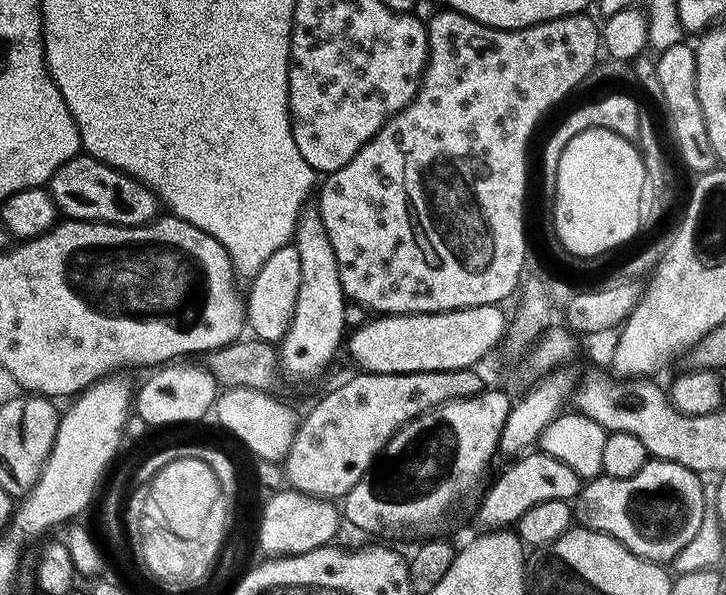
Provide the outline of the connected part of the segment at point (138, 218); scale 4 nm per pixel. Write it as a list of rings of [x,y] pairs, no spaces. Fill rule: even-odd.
[[[78,154],[67,160],[52,176],[50,191],[57,209],[69,220],[138,226],[155,220],[162,208],[155,192],[142,181],[87,154]]]

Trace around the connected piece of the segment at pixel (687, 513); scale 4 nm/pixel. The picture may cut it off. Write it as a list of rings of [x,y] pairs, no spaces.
[[[653,458],[649,459],[646,466],[642,466],[642,470],[638,470],[638,474],[633,474],[630,478],[610,478],[601,474],[581,487],[574,501],[574,520],[579,527],[613,536],[643,560],[652,560],[655,564],[672,562],[694,540],[702,524],[706,495],[704,484],[700,480],[703,479],[697,473],[678,462]]]

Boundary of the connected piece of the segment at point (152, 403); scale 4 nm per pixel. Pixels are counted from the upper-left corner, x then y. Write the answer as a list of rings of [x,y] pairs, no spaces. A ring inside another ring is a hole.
[[[172,362],[161,365],[134,396],[134,412],[143,418],[150,428],[182,422],[196,422],[215,407],[218,383],[205,365],[192,362]]]

